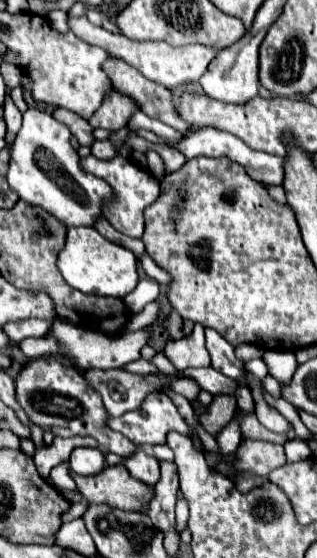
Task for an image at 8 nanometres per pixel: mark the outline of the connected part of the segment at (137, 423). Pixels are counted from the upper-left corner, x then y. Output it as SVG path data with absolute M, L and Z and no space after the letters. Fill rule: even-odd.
M150 393L144 403L122 417L108 417L108 427L126 435L134 445L166 443L170 431L190 437L190 425L178 413L174 401L164 393Z

